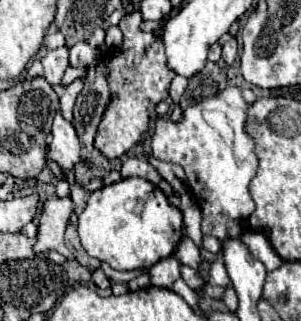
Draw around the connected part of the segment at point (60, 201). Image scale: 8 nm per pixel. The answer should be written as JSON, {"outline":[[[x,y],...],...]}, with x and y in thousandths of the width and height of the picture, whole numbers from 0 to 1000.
{"outline":[[[166,617],[146,629],[126,704],[126,754],[113,766],[120,791],[179,779],[219,804],[239,804],[233,779],[213,760],[213,723],[239,660],[246,660],[246,629],[233,617]]]}

